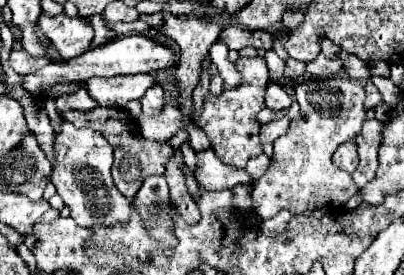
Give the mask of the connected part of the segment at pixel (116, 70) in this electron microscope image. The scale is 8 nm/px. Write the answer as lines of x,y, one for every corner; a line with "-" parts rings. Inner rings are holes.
135,34
135,36
127,36
127,38
117,38
111,40
99,48
91,48
85,54
81,54
75,60
69,62
51,62
45,68
41,68
37,74
29,74
23,76
21,86
33,94
39,94
45,88
51,88
57,82
85,82
93,76
115,76
115,74
139,74
139,72
155,72
155,70
165,70
171,66
177,66
179,56
173,54
171,48
161,46
157,42
153,42
147,36

